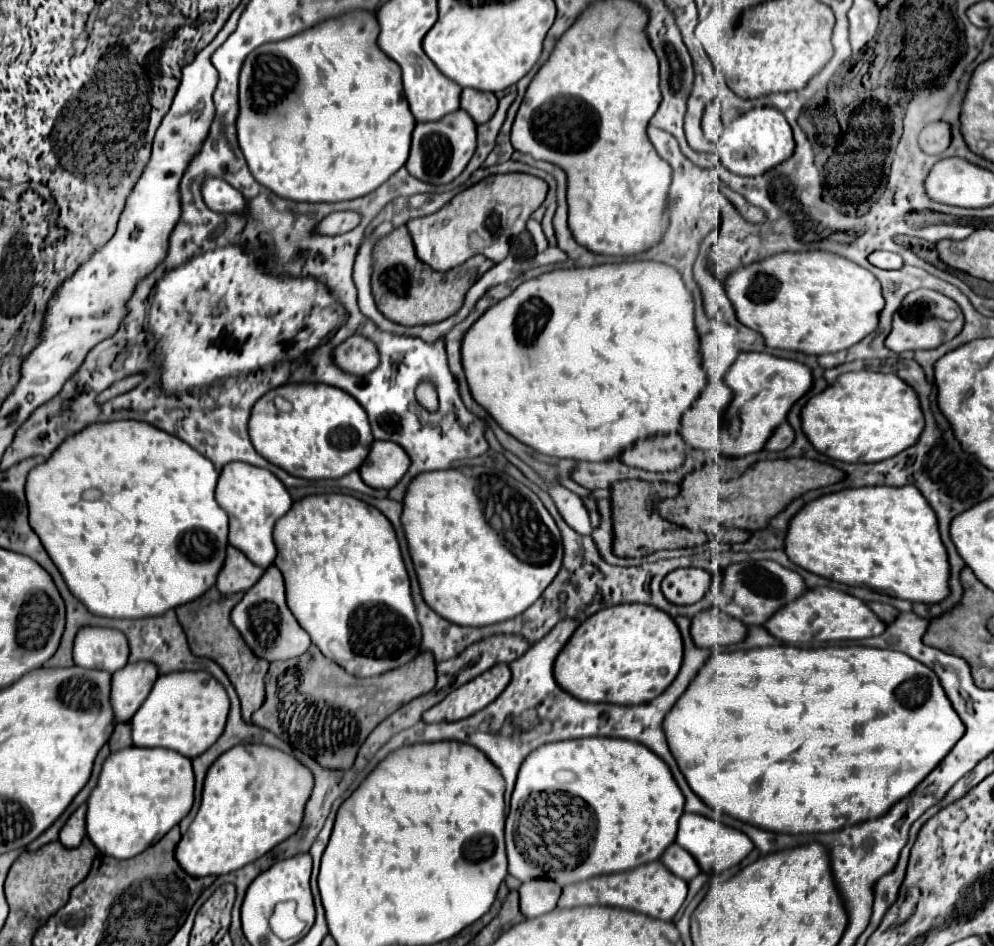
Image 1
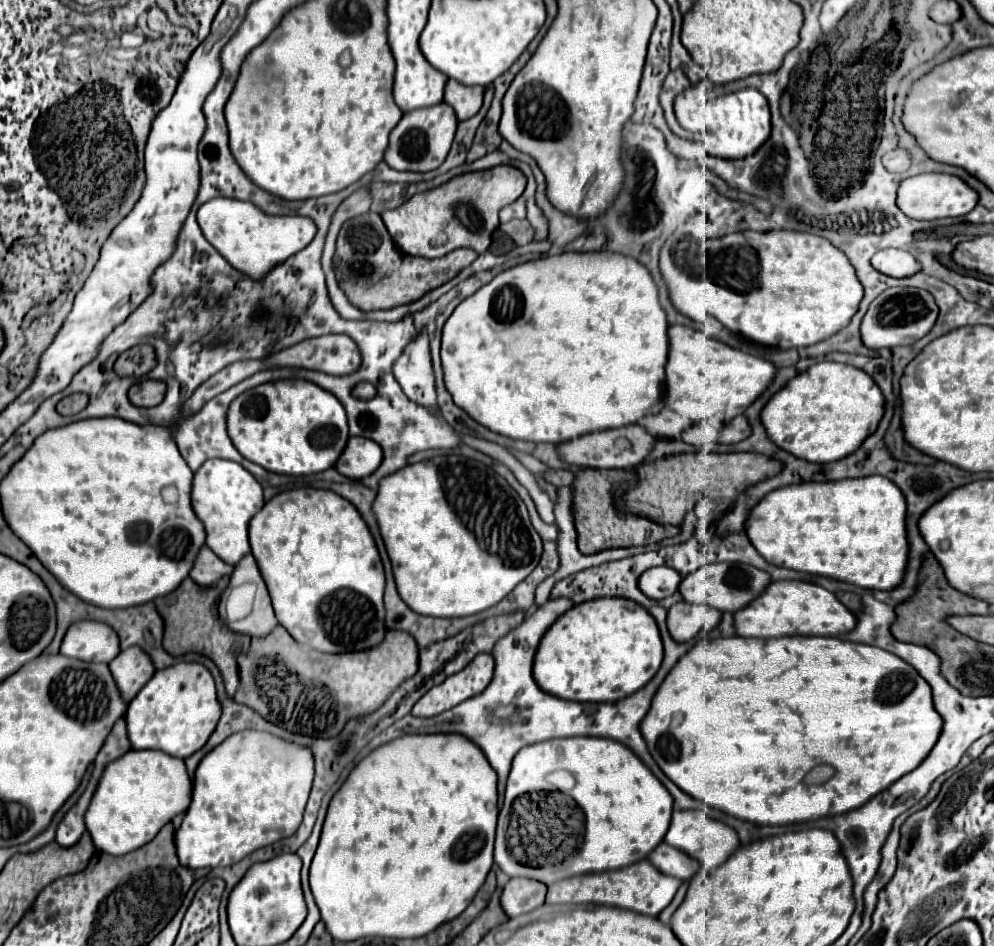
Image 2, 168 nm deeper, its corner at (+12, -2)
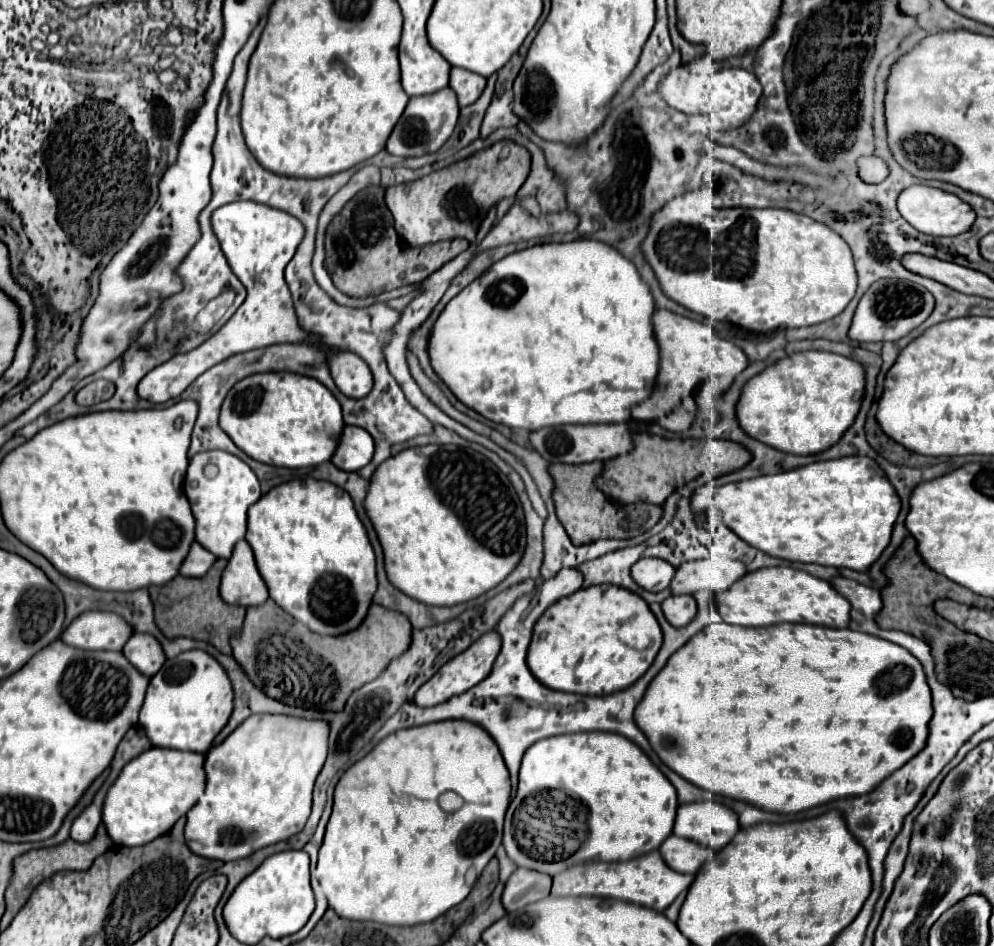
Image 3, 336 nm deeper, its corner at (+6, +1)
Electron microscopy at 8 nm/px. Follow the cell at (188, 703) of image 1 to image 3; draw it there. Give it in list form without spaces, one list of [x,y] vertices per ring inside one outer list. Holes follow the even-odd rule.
[[[191,649],[173,659],[151,677],[139,723],[155,747],[207,753],[217,733],[227,725],[233,711],[233,685],[215,657]]]

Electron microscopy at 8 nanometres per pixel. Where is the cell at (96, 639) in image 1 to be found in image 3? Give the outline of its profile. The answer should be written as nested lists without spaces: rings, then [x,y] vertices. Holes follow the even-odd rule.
[[[87,611],[73,619],[61,639],[79,649],[121,651],[131,635],[131,625],[121,615],[109,611]]]

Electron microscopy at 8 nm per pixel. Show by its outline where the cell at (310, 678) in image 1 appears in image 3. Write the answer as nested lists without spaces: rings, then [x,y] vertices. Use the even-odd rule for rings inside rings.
[[[267,599],[263,607],[247,607],[247,615],[243,621],[243,627],[239,635],[231,637],[231,647],[233,647],[233,657],[239,661],[239,665],[245,669],[249,679],[263,689],[269,697],[279,699],[289,705],[305,705],[305,707],[315,707],[315,709],[333,709],[339,711],[343,709],[347,697],[359,689],[363,683],[373,681],[383,667],[395,657],[399,657],[403,651],[407,651],[411,643],[411,623],[409,619],[399,613],[385,609],[377,603],[371,603],[371,611],[367,611],[365,623],[357,627],[355,631],[347,635],[337,635],[337,637],[325,637],[325,635],[315,635],[309,631],[303,623],[287,615],[273,599]]]

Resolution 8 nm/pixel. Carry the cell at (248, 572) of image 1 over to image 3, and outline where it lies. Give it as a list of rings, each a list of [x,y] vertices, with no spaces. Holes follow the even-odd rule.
[[[191,543],[191,551],[187,553],[185,561],[179,567],[179,575],[183,577],[203,577],[211,565],[215,563],[215,555],[211,555],[207,549],[203,549],[199,543]]]

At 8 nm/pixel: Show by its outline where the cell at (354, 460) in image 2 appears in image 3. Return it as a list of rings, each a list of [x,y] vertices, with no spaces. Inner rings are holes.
[[[345,425],[339,441],[339,449],[335,449],[335,457],[331,463],[343,471],[359,471],[373,457],[373,439],[363,431],[363,427]]]

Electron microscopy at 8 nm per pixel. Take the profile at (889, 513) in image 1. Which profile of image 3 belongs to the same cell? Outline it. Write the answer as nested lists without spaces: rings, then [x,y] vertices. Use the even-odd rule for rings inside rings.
[[[849,455],[809,463],[775,475],[759,475],[753,479],[723,485],[715,493],[715,509],[719,513],[719,519],[739,539],[771,557],[867,571],[891,541],[891,531],[899,515],[901,501],[883,469],[871,457]]]

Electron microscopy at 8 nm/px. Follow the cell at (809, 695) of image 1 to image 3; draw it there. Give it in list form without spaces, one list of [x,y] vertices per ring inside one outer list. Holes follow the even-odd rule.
[[[713,623],[693,635],[679,651],[675,651],[675,655],[671,655],[671,659],[667,661],[667,667],[663,667],[663,671],[659,671],[659,675],[649,683],[647,695],[643,695],[643,703],[639,703],[639,707],[635,709],[635,723],[647,735],[659,759],[693,785],[703,787],[715,795],[725,795],[751,803],[765,811],[797,813],[823,805],[831,799],[873,791],[885,777],[903,767],[925,747],[927,723],[931,719],[931,713],[931,691],[925,681],[923,667],[907,649],[897,643],[853,629],[829,629],[819,625],[779,623],[771,627],[753,629]]]

